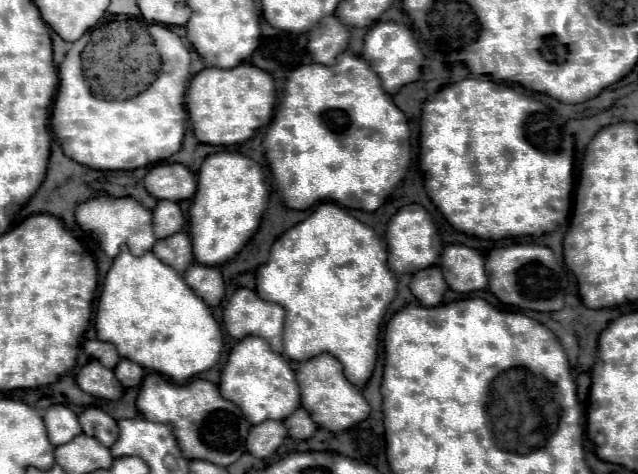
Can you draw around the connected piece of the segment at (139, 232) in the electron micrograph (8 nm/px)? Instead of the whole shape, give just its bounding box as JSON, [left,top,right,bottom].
[76,190,156,258]

